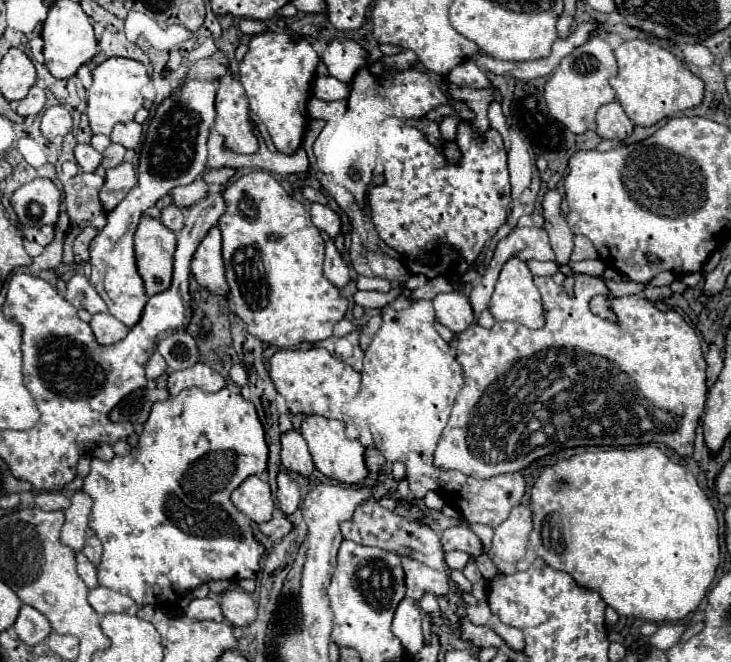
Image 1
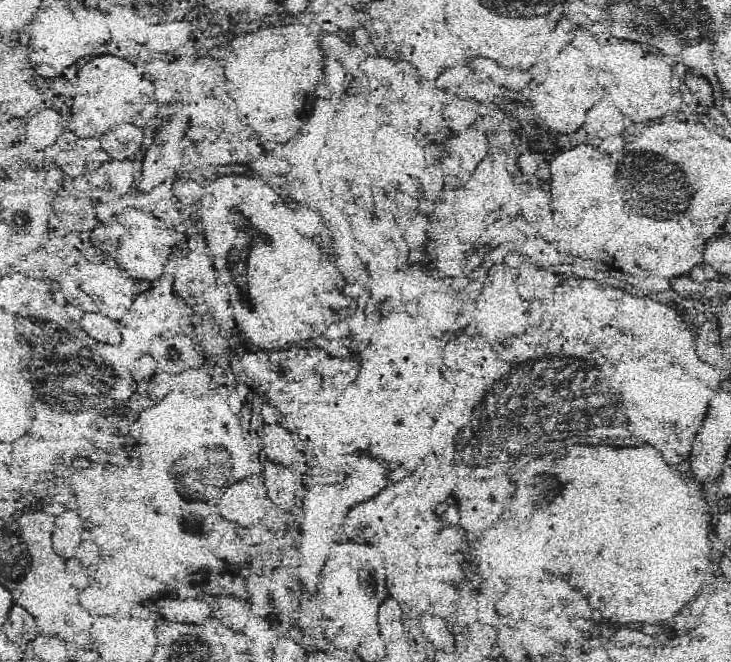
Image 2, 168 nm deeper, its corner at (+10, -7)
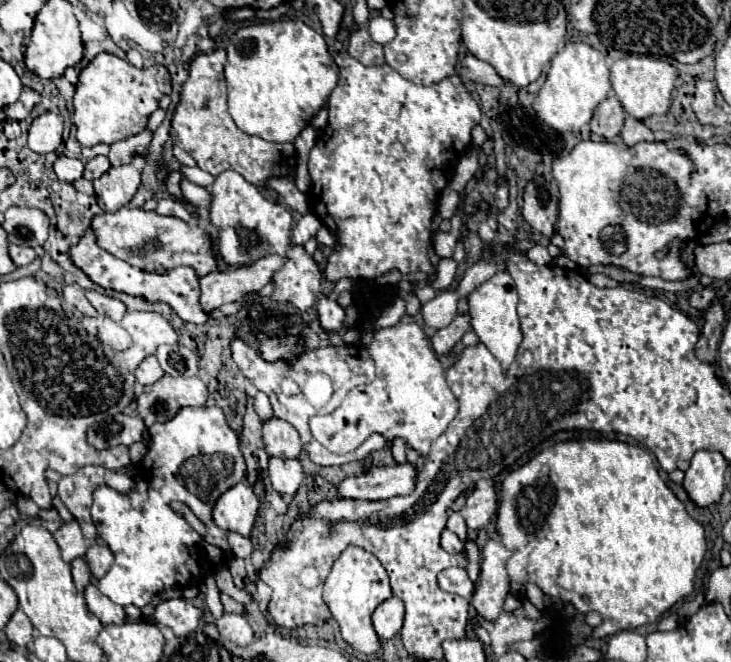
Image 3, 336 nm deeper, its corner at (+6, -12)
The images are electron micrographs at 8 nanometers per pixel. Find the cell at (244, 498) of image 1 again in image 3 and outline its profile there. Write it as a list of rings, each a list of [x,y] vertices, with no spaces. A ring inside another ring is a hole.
[[[247,482],[233,486],[229,492],[217,500],[213,508],[213,520],[223,530],[239,532],[241,536],[249,536],[257,518],[259,498],[253,494]]]

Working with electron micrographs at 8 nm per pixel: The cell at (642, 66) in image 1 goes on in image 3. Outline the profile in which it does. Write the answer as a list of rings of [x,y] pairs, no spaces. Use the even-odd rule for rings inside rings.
[[[627,54],[611,66],[609,80],[623,110],[635,120],[645,120],[649,116],[665,116],[669,112],[677,70],[661,58],[653,58],[647,54]]]

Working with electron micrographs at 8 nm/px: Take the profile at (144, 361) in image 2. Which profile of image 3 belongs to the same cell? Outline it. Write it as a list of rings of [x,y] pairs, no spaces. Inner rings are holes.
[[[147,356],[147,358],[137,366],[137,370],[135,370],[137,382],[143,384],[143,386],[157,382],[163,374],[165,374],[165,372],[161,370],[161,366],[159,366],[159,362],[157,362],[155,356]]]

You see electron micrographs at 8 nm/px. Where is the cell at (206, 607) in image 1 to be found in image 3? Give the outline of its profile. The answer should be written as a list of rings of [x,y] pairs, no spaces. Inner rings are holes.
[[[171,598],[163,600],[155,608],[155,620],[163,626],[169,626],[175,636],[187,636],[203,622],[205,612],[193,604],[189,604],[183,598]]]

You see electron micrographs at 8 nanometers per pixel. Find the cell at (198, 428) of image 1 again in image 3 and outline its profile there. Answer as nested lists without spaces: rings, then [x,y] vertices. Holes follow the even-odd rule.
[[[219,406],[181,408],[171,420],[153,424],[149,436],[147,454],[141,462],[143,474],[135,476],[133,488],[121,494],[109,486],[97,486],[93,492],[93,524],[115,556],[109,572],[97,580],[97,588],[119,606],[133,604],[143,608],[163,590],[194,584],[189,581],[200,577],[195,568],[203,570],[197,552],[197,546],[203,546],[203,542],[231,552],[227,532],[213,522],[213,508],[223,492],[247,478],[239,436],[229,428]],[[147,472],[149,476],[145,476]],[[171,502],[187,504],[205,524],[207,534],[199,536],[183,514],[171,508]]]

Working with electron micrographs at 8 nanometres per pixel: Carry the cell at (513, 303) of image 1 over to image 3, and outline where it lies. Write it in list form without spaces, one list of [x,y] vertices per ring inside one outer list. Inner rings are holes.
[[[495,272],[493,278],[489,278],[485,284],[481,284],[469,294],[469,314],[471,326],[479,340],[501,362],[501,366],[507,368],[513,362],[515,352],[523,340],[521,322],[517,316],[517,290],[513,278],[507,272]]]

